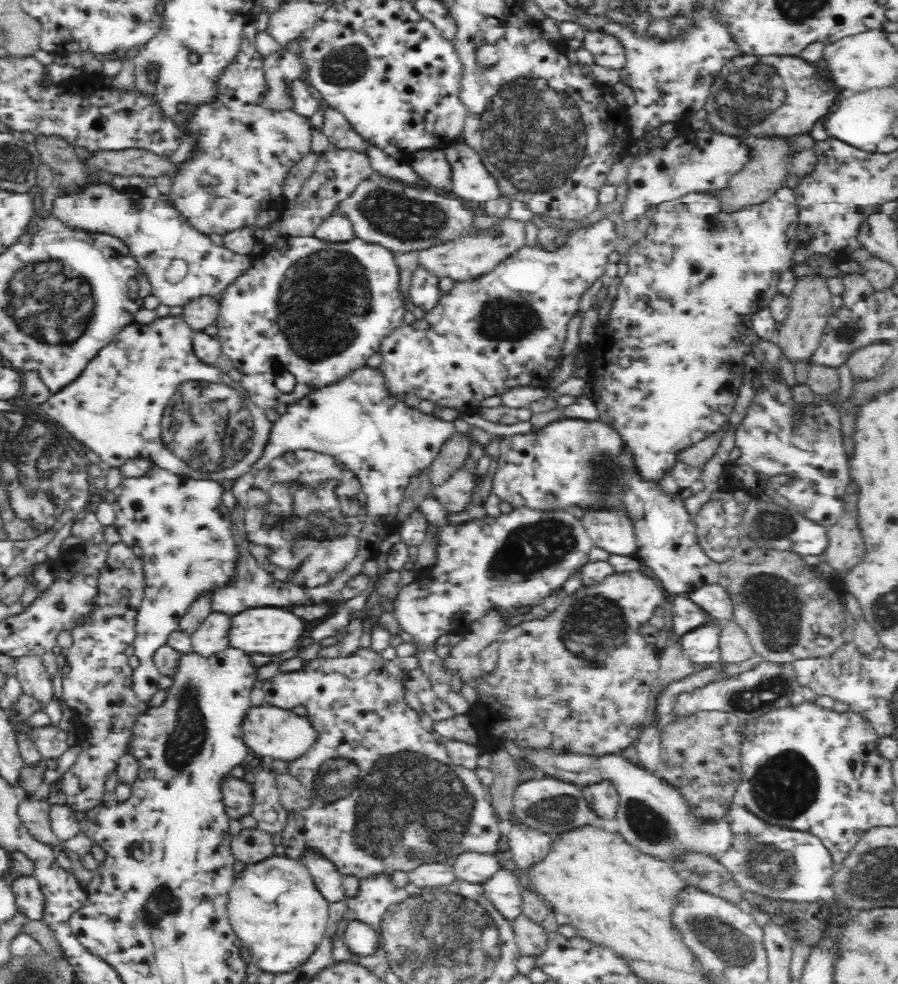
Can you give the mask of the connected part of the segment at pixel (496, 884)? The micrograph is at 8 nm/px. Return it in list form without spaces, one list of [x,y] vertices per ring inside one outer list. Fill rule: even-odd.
[[[501,866],[481,885],[486,896],[506,919],[515,919],[521,913],[523,887],[512,867]]]

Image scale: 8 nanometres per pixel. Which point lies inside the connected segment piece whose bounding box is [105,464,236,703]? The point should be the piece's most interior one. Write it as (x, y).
(180, 523)

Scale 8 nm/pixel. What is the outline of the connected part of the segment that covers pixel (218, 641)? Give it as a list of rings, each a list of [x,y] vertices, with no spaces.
[[[216,609],[209,612],[191,634],[192,650],[202,655],[211,655],[213,652],[226,648],[233,624],[232,618],[230,613],[216,611]]]

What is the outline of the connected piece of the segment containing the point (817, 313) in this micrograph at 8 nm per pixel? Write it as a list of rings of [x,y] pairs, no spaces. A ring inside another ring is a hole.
[[[812,270],[810,274],[806,276],[797,277],[797,281],[794,285],[794,290],[789,296],[790,306],[788,316],[783,320],[779,325],[778,330],[776,331],[775,342],[780,346],[782,354],[790,360],[791,363],[798,362],[810,362],[809,356],[814,352],[814,349],[819,345],[819,340],[822,338],[822,334],[826,329],[828,320],[833,314],[834,308],[832,308],[832,289],[828,289],[828,283],[826,283],[826,277],[818,274],[818,271]]]

